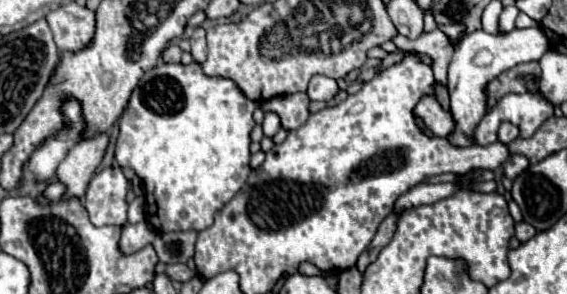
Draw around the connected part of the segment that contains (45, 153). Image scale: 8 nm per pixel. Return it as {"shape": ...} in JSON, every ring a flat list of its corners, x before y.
{"shape":[[65,101,63,115,67,119,67,129,59,131,57,137,51,137,41,147,37,147,25,165,25,169,31,171,39,181,49,181,51,177,55,177,57,165,65,159,67,151,77,141,81,141,83,117,81,117,79,103,77,101]]}

